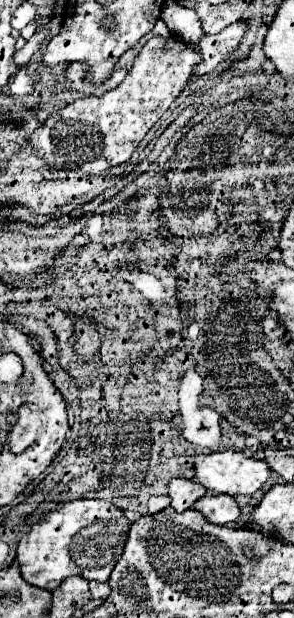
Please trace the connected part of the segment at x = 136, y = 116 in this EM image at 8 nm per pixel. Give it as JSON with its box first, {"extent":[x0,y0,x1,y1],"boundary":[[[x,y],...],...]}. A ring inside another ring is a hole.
{"extent":[32,38,200,172],"boundary":[[[150,38],[118,88],[106,92],[100,98],[84,96],[68,104],[60,112],[52,114],[32,134],[32,146],[36,154],[44,158],[50,166],[58,166],[64,170],[76,170],[76,166],[80,166],[78,170],[82,172],[84,168],[92,168],[92,172],[96,172],[96,168],[106,172],[112,166],[128,162],[148,130],[156,124],[158,118],[164,116],[168,106],[182,92],[184,84],[192,74],[192,68],[200,60],[200,54],[194,52],[194,48],[186,42],[180,42],[176,38]],[[84,148],[88,150],[88,160],[82,160]],[[74,152],[78,156],[82,152],[80,160],[70,160]]]}

